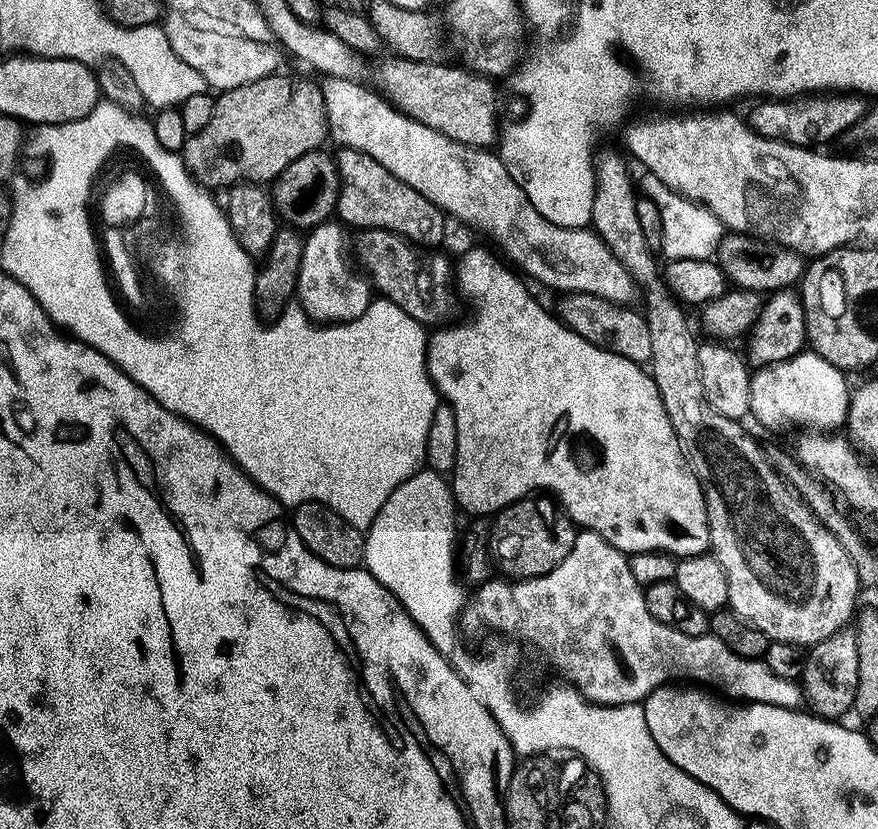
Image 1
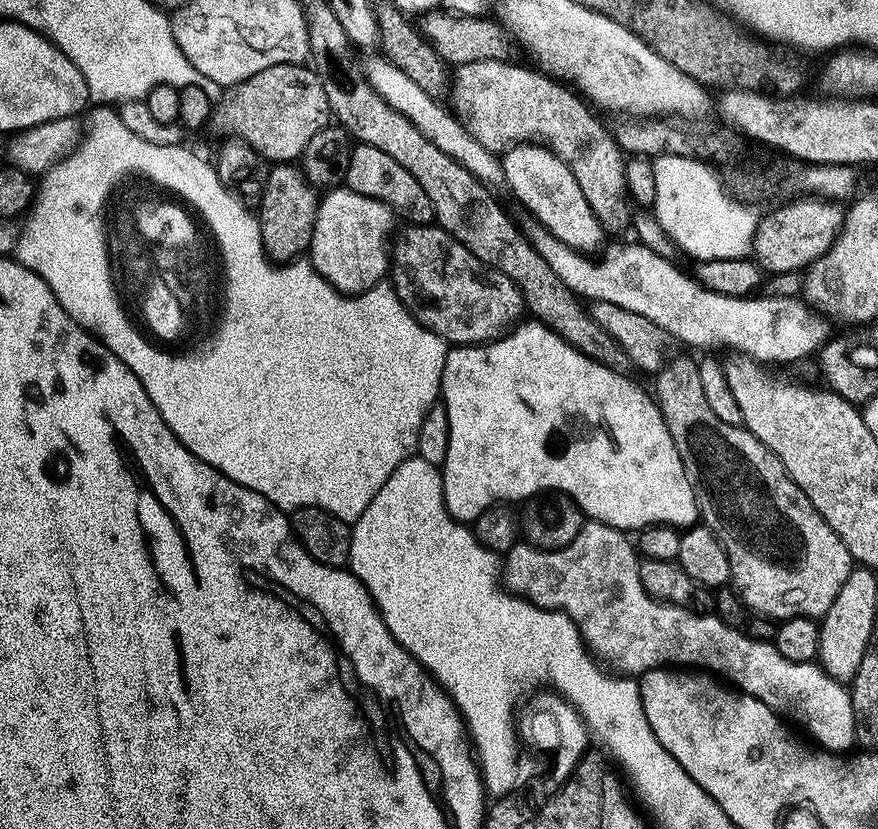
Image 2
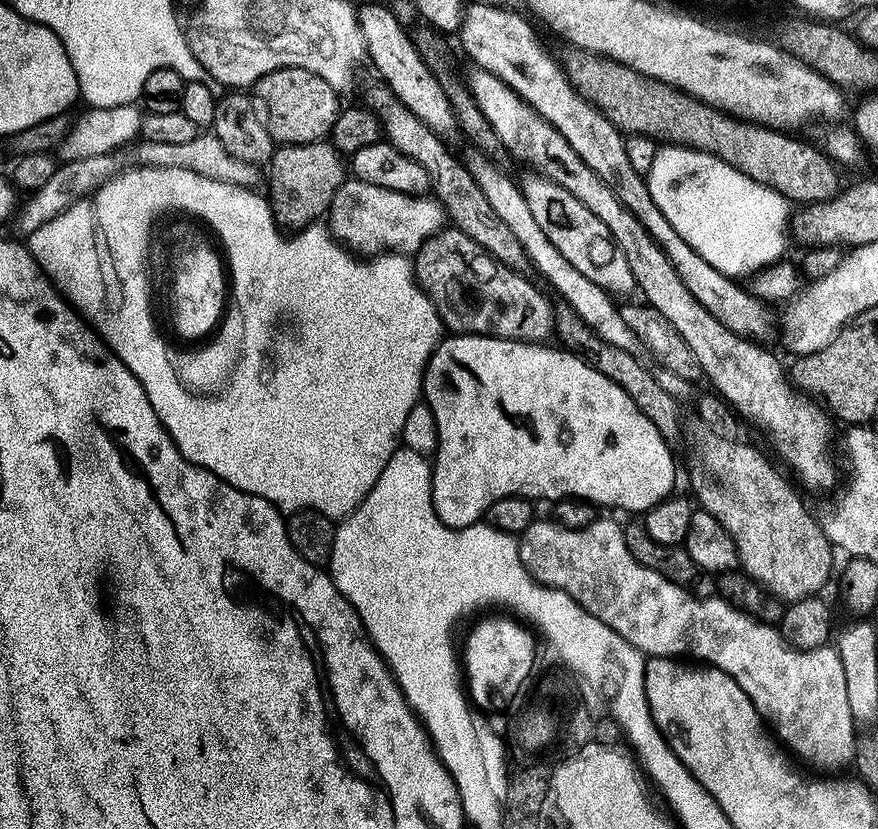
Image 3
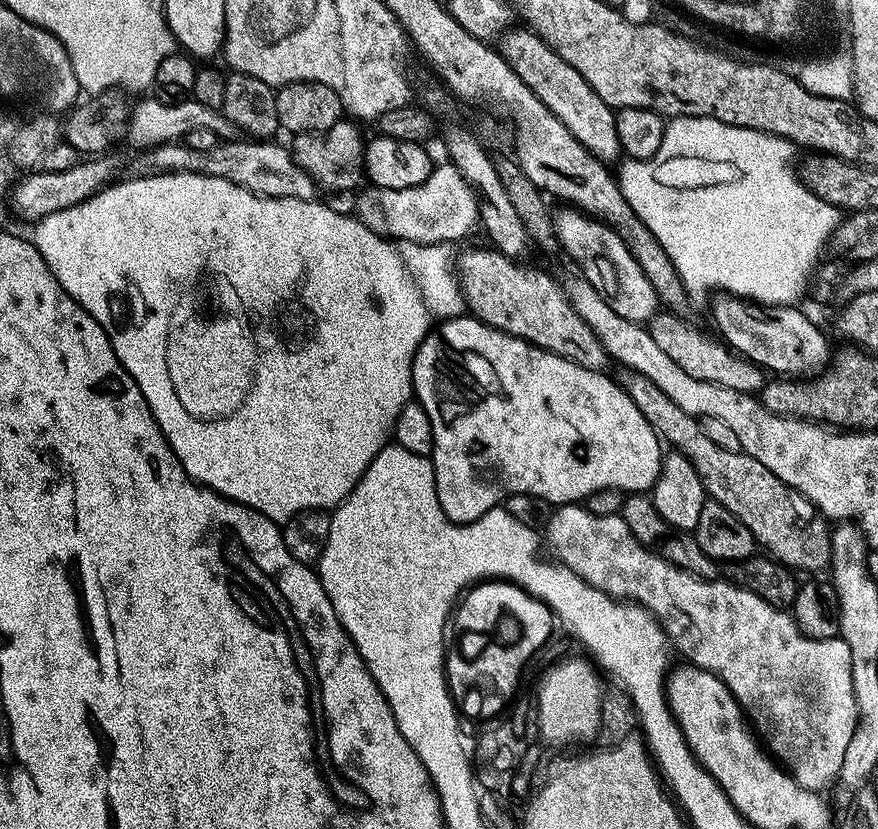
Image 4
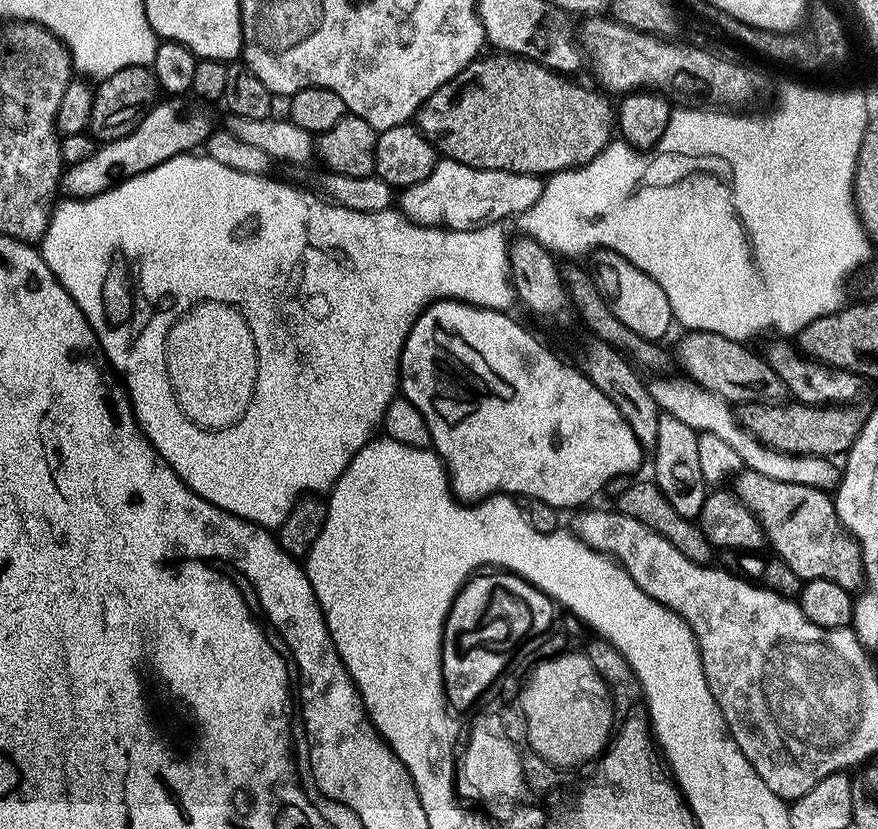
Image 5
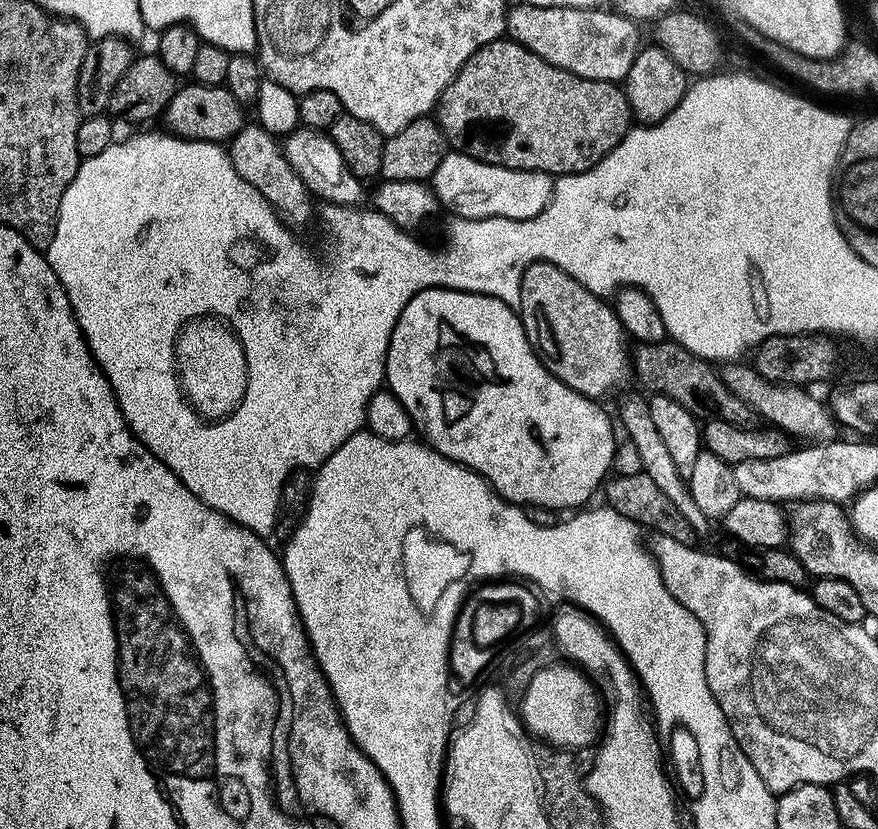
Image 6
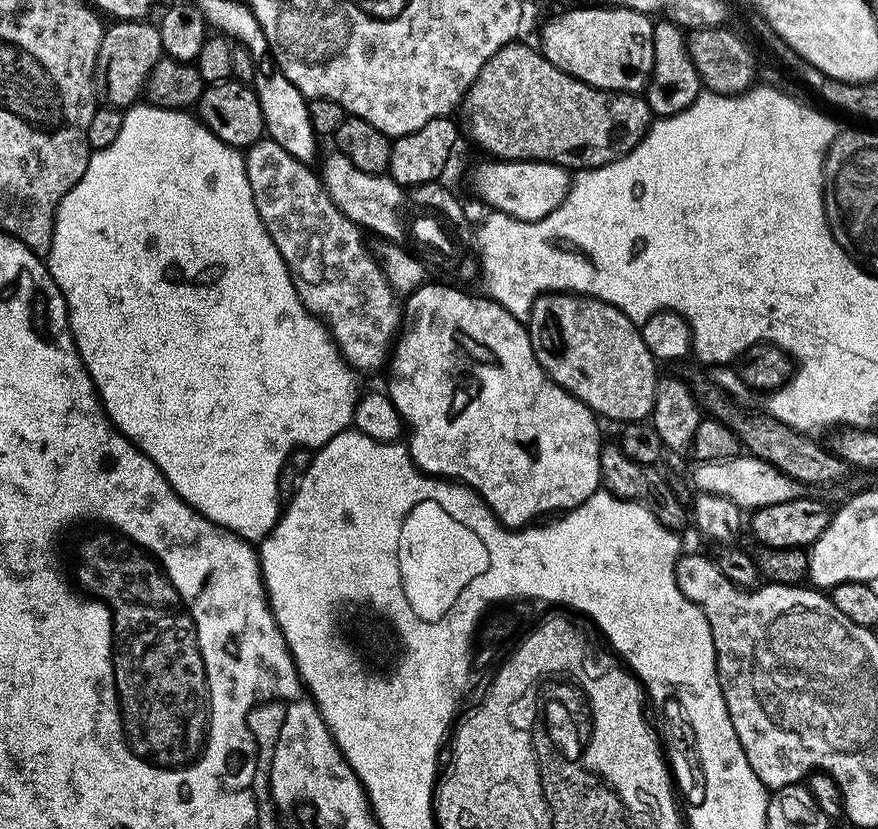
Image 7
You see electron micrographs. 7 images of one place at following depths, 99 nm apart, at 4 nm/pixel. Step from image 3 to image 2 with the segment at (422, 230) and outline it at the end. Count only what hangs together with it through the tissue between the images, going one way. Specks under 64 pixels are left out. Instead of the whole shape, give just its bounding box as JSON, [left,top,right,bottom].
[306,186,394,294]

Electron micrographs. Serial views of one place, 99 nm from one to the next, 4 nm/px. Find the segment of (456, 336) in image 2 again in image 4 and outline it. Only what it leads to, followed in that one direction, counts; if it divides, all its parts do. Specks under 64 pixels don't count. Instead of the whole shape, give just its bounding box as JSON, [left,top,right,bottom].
[455,246,610,372]

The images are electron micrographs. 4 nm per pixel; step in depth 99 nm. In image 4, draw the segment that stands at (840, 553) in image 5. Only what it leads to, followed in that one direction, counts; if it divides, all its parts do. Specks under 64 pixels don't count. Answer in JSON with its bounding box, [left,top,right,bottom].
[618,368,832,573]

